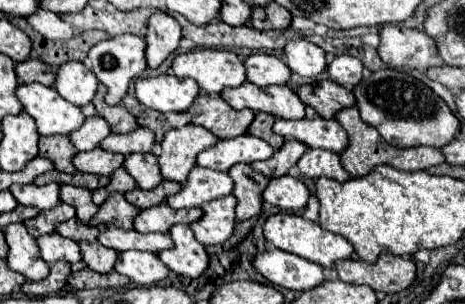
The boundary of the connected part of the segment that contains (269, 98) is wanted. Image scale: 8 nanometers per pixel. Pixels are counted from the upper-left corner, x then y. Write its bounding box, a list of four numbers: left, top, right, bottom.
[221,81,305,119]

